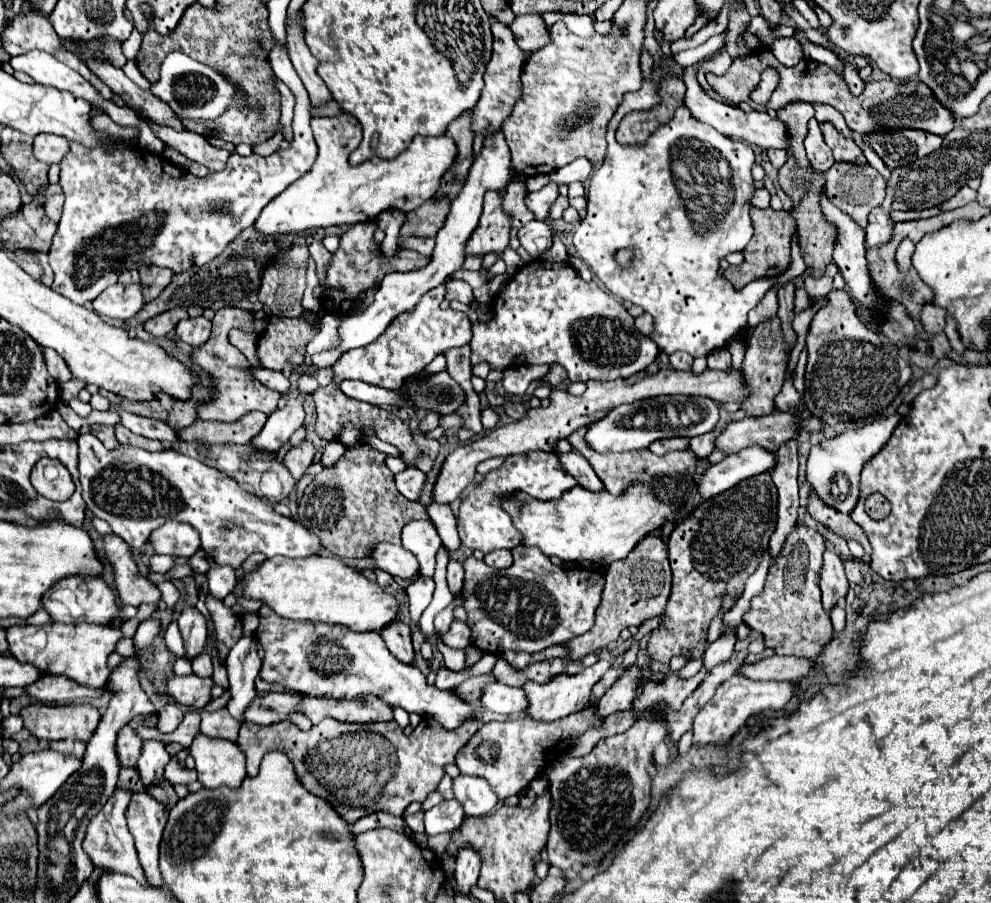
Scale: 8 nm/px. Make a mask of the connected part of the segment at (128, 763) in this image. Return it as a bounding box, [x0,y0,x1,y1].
[117,725,143,767]

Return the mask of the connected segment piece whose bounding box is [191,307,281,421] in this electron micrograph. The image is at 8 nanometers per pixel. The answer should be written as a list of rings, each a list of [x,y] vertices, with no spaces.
[[[225,307],[219,309],[213,317],[213,329],[211,329],[211,337],[205,345],[197,347],[193,357],[193,363],[203,367],[207,373],[213,375],[215,387],[217,387],[217,399],[213,403],[205,403],[199,407],[199,419],[217,419],[217,421],[235,421],[239,417],[243,417],[249,411],[261,411],[265,415],[271,415],[271,411],[277,409],[277,401],[281,399],[281,393],[267,389],[265,385],[261,385],[251,373],[249,373],[249,363],[243,357],[243,353],[239,349],[235,349],[229,343],[229,331],[233,327],[245,329],[245,331],[253,331],[253,317],[249,311],[243,309],[235,309],[235,307]]]

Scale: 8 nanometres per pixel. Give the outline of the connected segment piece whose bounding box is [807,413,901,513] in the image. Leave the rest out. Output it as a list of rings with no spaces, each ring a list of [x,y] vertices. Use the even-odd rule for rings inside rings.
[[[899,413],[891,417],[869,419],[863,427],[843,429],[835,439],[823,439],[815,447],[811,447],[807,463],[807,481],[827,505],[841,513],[851,513],[855,509],[855,503],[859,499],[859,471],[863,469],[863,463],[867,463],[867,459],[871,459],[883,449],[899,421]]]

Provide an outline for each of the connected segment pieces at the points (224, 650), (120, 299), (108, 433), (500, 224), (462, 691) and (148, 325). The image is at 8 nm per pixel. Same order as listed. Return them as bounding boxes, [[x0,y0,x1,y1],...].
[[205,595,243,659],[95,285,143,321],[81,425,119,449],[465,191,511,257],[455,673,495,703],[145,309,187,337]]

